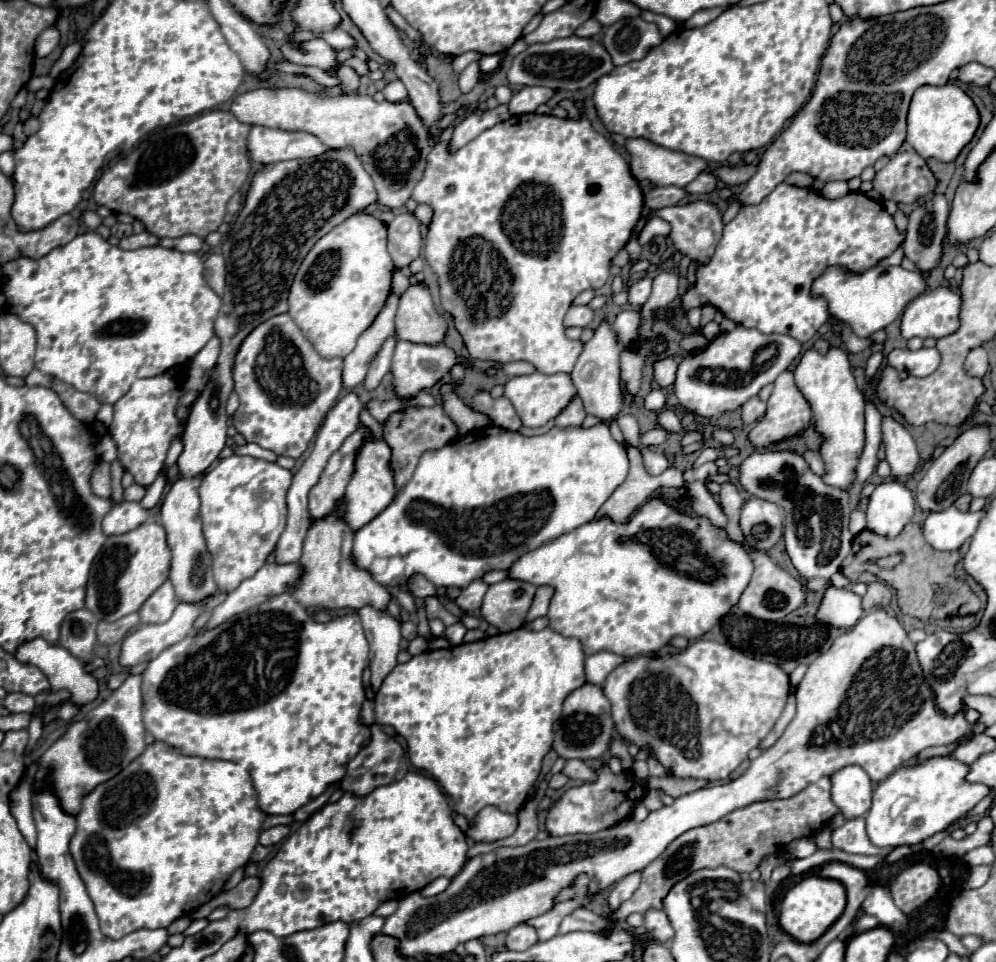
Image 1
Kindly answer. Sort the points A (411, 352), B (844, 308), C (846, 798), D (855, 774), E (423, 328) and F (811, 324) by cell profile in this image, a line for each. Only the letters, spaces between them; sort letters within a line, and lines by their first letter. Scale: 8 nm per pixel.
A
B
C D
E
F

